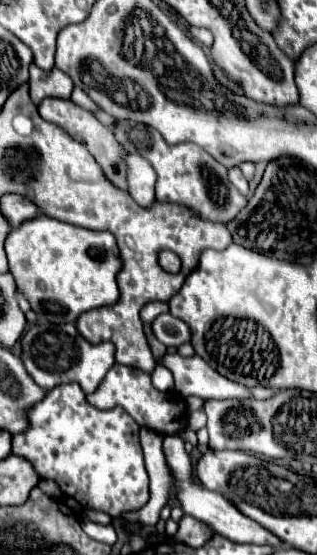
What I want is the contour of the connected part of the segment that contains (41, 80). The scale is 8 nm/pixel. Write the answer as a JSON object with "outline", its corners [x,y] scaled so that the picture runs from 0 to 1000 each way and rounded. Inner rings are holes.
{"outline":[[[91,119],[91,173],[104,187],[129,187],[136,177],[218,177],[230,162],[224,141],[186,123],[161,123],[155,130]]]}

